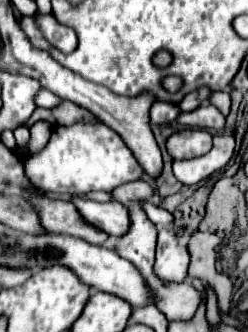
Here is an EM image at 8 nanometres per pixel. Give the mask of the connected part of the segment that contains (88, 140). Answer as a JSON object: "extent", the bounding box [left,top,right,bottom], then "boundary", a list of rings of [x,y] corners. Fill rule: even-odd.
{"extent":[24,121,144,195],"boundary":[[[78,121],[70,127],[54,127],[52,137],[42,153],[34,153],[24,159],[24,173],[30,179],[30,185],[40,191],[80,195],[92,189],[112,191],[122,183],[140,179],[144,171],[118,133],[100,121],[98,125],[86,125],[84,121]]]}

